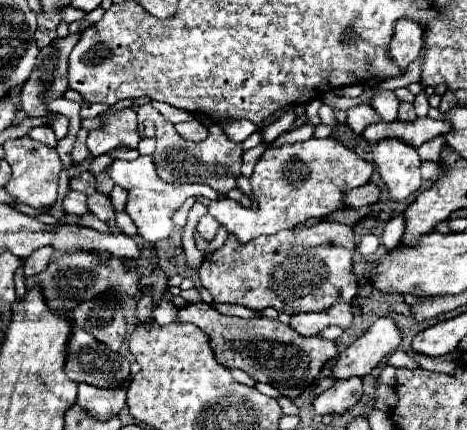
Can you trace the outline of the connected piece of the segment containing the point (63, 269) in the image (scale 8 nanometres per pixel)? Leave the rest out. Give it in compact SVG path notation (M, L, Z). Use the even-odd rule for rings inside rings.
M54 251L48 269L42 271L40 275L28 277L26 287L40 285L48 307L74 311L82 301L88 301L108 289L120 289L128 295L134 295L138 291L138 279L140 279L138 269L126 267L124 263L120 263L120 259L108 259L106 263L100 263L100 259L96 259L96 255L90 251L76 251L76 253Z

